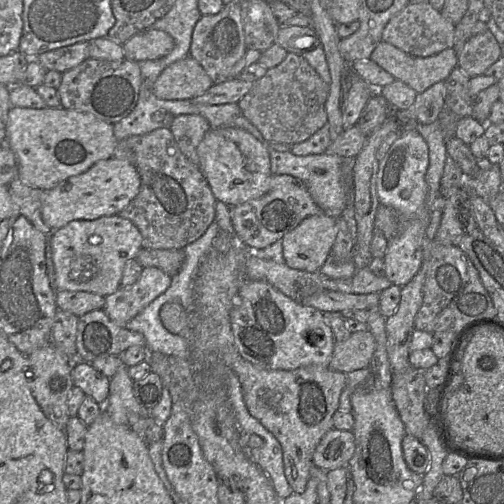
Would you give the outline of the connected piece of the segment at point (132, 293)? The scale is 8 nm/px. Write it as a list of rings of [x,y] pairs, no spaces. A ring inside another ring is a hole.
[[[157,267],[142,268],[140,277],[130,286],[120,286],[105,297],[103,309],[117,325],[126,324],[141,312],[150,302],[166,291],[171,276]]]

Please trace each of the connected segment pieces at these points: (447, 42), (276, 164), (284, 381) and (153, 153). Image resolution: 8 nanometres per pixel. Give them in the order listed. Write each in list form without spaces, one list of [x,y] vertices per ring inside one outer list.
[[[430,2],[408,3],[388,21],[382,33],[382,41],[412,56],[428,57],[453,48],[454,35],[455,25],[448,21],[441,11],[434,9]]]
[[[270,147],[271,173],[272,175],[290,175],[304,183],[317,206],[327,215],[338,218],[342,212],[352,207],[353,167],[355,160],[350,157],[341,157],[330,154],[296,156],[290,151],[280,152]]]
[[[240,359],[231,370],[237,375],[249,413],[278,440],[283,451],[284,473],[294,493],[306,490],[313,465],[313,454],[322,437],[333,429],[333,415],[339,409],[340,396],[346,387],[346,374],[324,366],[305,366],[294,370],[266,370]]]
[[[159,128],[144,135],[120,140],[113,157],[132,164],[140,176],[138,194],[118,215],[129,219],[138,228],[144,249],[183,249],[199,239],[214,221],[217,199],[199,166],[190,162],[180,151],[169,128]]]

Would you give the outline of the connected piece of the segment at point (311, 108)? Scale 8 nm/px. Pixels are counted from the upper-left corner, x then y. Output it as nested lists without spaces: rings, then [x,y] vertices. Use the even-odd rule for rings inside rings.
[[[288,53],[276,67],[254,82],[252,89],[237,103],[268,142],[285,143],[290,147],[307,140],[326,123],[325,104],[330,86],[305,60],[303,55]]]

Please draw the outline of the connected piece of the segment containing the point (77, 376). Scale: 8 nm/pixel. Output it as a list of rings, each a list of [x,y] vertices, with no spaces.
[[[74,362],[71,377],[74,386],[99,405],[104,405],[109,395],[110,379],[94,369],[91,364]]]

